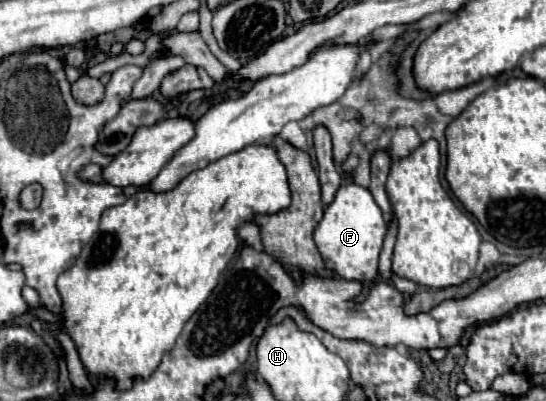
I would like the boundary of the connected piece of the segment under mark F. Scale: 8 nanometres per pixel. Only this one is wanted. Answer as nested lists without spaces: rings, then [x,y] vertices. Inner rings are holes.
[[[355,183],[341,185],[335,195],[335,201],[325,207],[325,215],[315,229],[315,245],[327,269],[331,269],[337,277],[345,281],[359,281],[363,285],[363,295],[355,297],[353,301],[367,299],[365,293],[369,285],[377,281],[377,261],[385,233],[387,233],[387,225],[369,189],[363,189]]]

